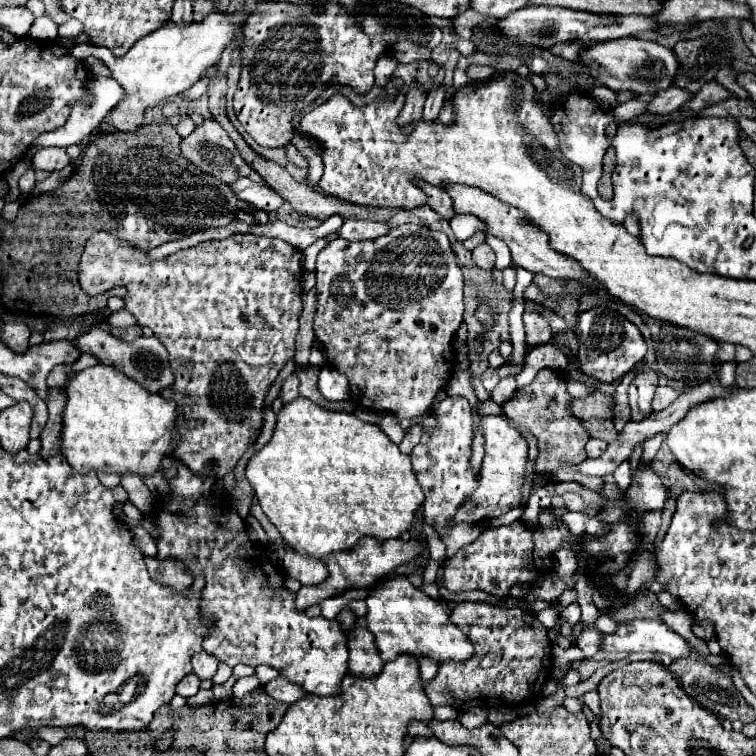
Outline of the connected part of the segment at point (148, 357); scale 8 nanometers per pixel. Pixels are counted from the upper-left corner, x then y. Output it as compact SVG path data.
M94 326L88 334L78 336L76 338L76 344L84 352L96 356L100 364L116 366L118 372L122 372L128 378L136 380L138 384L142 384L152 394L160 394L164 388L170 388L172 382L174 382L174 374L172 374L172 368L170 368L170 362L168 362L168 352L162 346L162 342L158 338L154 338L154 336L150 336L150 338L140 336L134 342L124 342L120 338L114 338L112 334L108 334L100 326Z

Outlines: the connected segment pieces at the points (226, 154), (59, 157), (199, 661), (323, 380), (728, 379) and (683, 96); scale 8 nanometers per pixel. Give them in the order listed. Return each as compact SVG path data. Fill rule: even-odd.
M212 118L204 120L202 126L198 126L188 138L182 140L182 154L184 154L184 158L188 158L188 160L194 162L196 166L200 166L206 174L216 176L218 180L222 180L222 182L226 182L226 184L232 184L232 182L236 182L238 178L250 178L250 180L254 180L254 182L264 182L262 176L242 160L238 148L236 148L234 142L230 140L230 136L228 136L228 134L222 130L222 126L220 126L218 122L214 122Z
M40 148L34 154L34 170L62 170L70 164L70 158L66 154L66 148Z
M202 650L192 656L192 668L194 668L192 672L198 676L198 680L210 680L216 674L218 662L210 654L204 654L204 650Z
M324 366L324 368L320 370L318 388L320 388L320 394L322 394L326 400L332 400L332 402L346 400L348 394L350 394L350 386L348 386L346 376L340 374L340 372L338 372L336 368L332 368L332 366Z
M725 362L721 366L720 374L718 376L719 382L724 387L734 385L736 362Z
M676 88L658 90L656 96L648 102L646 112L648 112L648 114L656 114L656 116L672 114L674 110L680 108L680 102L686 102L690 96L692 96L692 94L688 94L686 90L676 90Z

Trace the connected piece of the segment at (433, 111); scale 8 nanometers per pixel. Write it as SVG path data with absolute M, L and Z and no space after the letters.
M438 86L434 88L434 92L426 98L426 104L424 104L424 112L422 112L422 118L424 122L434 122L438 118L438 112L444 104L444 86Z

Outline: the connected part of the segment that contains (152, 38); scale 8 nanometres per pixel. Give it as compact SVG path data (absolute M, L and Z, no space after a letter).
M214 12L210 14L202 24L192 24L192 26L164 26L144 38L140 38L126 56L116 58L108 48L102 46L88 46L88 44L76 44L72 48L74 58L88 58L94 56L102 64L108 66L112 72L112 78L124 88L126 96L112 108L112 112L104 118L106 124L114 126L116 130L122 132L134 132L142 126L144 112L162 104L170 96L182 94L188 90L194 82L202 78L206 68L214 66L226 46L230 46L236 36L242 30L242 22L246 20L246 14L236 12L232 16Z

